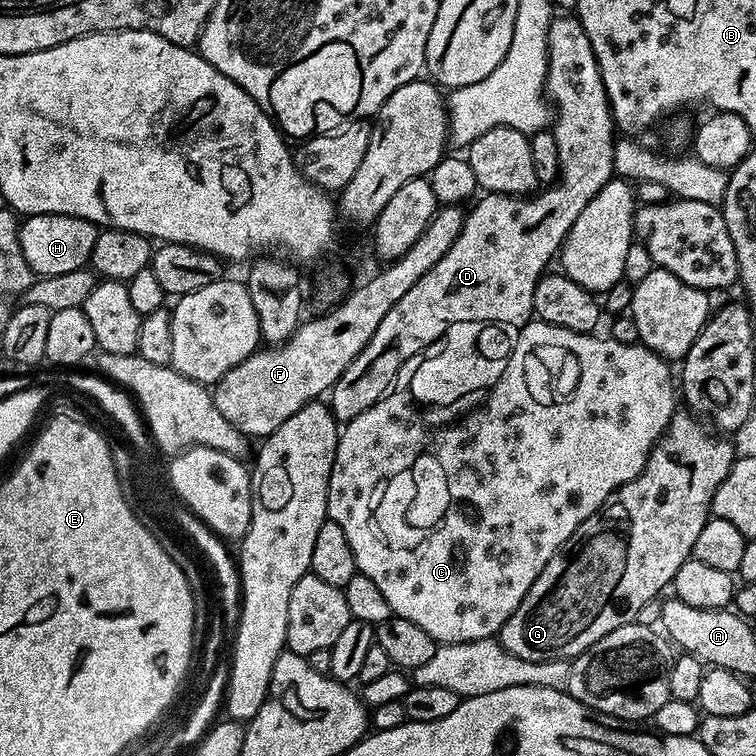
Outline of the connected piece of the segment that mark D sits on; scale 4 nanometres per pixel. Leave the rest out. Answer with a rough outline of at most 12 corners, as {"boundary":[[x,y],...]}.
{"boundary":[[575,15],[548,31],[559,182],[544,216],[484,194],[330,389],[388,394],[455,320],[523,326],[574,218],[613,179],[606,86]]}

